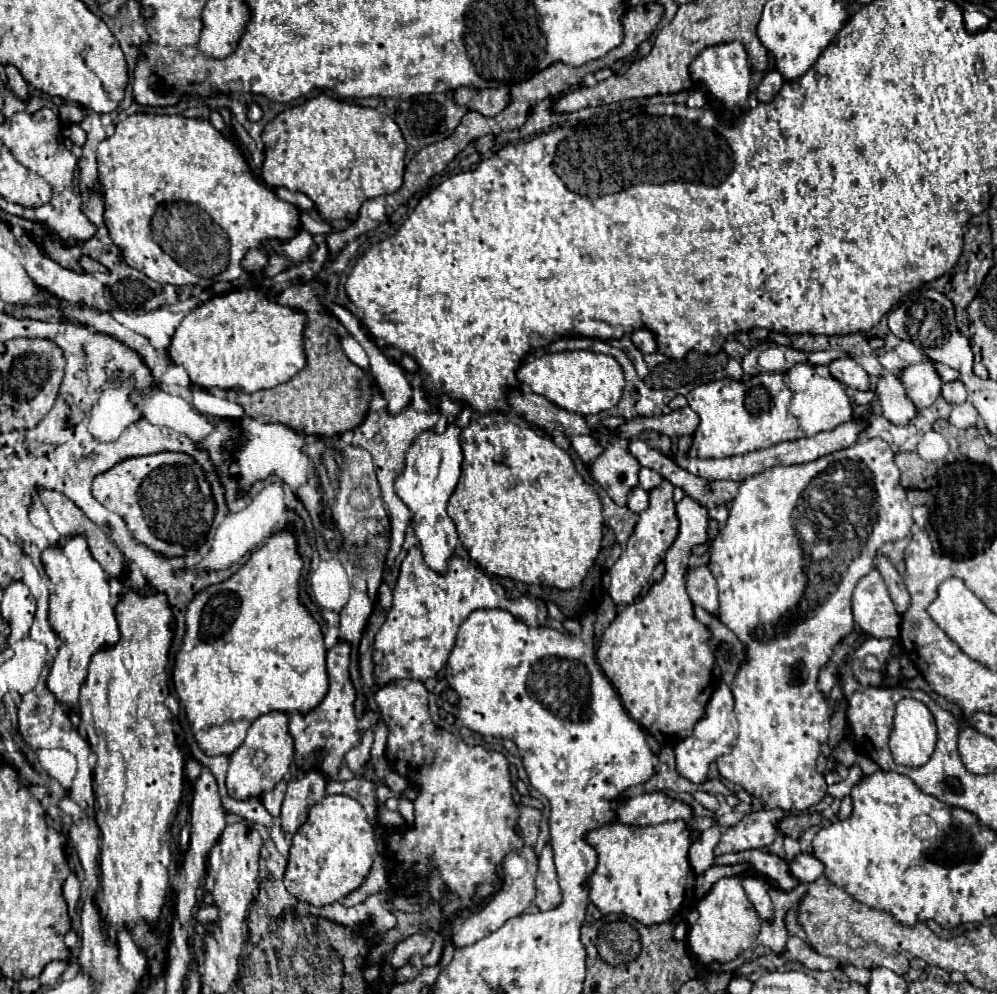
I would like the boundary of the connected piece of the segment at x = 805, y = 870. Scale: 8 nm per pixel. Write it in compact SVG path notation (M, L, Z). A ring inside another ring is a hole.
M798 853L792 859L792 863L788 863L788 873L790 873L792 879L796 879L800 883L812 883L812 881L816 881L824 873L824 867L812 855Z

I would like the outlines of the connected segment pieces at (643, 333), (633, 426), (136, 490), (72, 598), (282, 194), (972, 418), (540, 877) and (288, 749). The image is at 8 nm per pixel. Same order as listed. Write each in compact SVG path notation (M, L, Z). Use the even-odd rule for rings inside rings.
M646 329L636 331L636 333L632 335L632 343L634 343L634 347L636 347L640 353L644 353L644 355L656 353L656 341L654 341L652 333L646 331Z
M654 415L654 417L636 417L636 419L630 419L624 427L618 429L616 435L612 435L610 439L610 447L606 451L602 451L602 455L598 455L598 459L590 465L590 473L594 477L594 481L608 493L608 497L616 503L616 505L626 505L626 495L630 489L634 489L638 485L638 471L640 471L640 465L636 459L630 457L628 449L626 449L626 443L630 437L636 437L640 433L646 433L646 431L658 431L660 429L660 419Z
M164 455L136 457L118 463L116 467L112 467L112 471L106 471L104 475L98 475L94 479L91 493L100 505L120 515L128 523L128 529L132 531L136 543L142 543L164 557L196 553L202 545L198 541L208 531L206 527L212 521L214 513L210 487L202 479L202 471L194 465L190 469L164 465ZM196 523L200 523L198 531Z
M72 537L66 545L46 549L42 553L42 565L54 585L48 609L50 629L62 643L46 677L46 689L68 713L78 715L78 689L86 679L90 657L96 651L118 643L118 623L110 605L108 579L102 567L92 559L82 537Z
M280 187L280 189L276 189L276 195L280 199L284 199L284 201L296 205L298 209L306 209L306 211L312 211L314 209L314 203L304 193L300 193L300 191L290 191L286 187Z
M960 403L960 405L950 405L950 415L948 415L948 421L952 427L956 429L966 429L966 427L972 427L978 419L978 413L976 409L970 405L970 403Z
M544 847L538 857L538 873L534 877L534 887L536 887L534 905L540 911L554 909L560 903L560 885L556 881L552 851L548 847Z
M268 713L258 717L244 739L244 743L230 755L228 773L226 773L226 791L232 799L246 801L262 797L264 793L272 791L278 781L290 773L294 765L294 743L286 729L288 717L284 713Z

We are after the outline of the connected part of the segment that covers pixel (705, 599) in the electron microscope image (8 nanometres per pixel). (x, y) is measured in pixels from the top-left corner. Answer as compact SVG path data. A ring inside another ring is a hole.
M698 567L696 571L692 571L688 575L686 591L688 591L688 597L694 605L702 607L706 613L712 613L712 615L718 613L716 583L714 583L714 577L708 573L706 567Z

